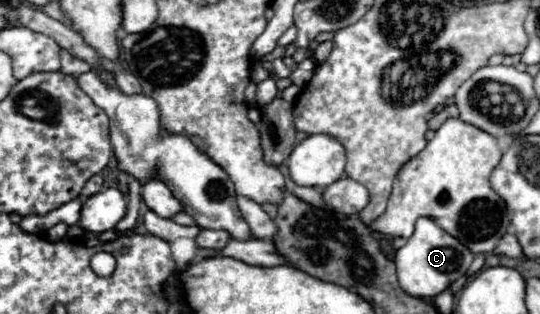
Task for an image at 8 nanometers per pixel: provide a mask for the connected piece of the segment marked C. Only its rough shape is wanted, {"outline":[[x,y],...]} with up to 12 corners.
{"outline":[[432,218],[396,251],[400,286],[434,298],[474,254]]}

